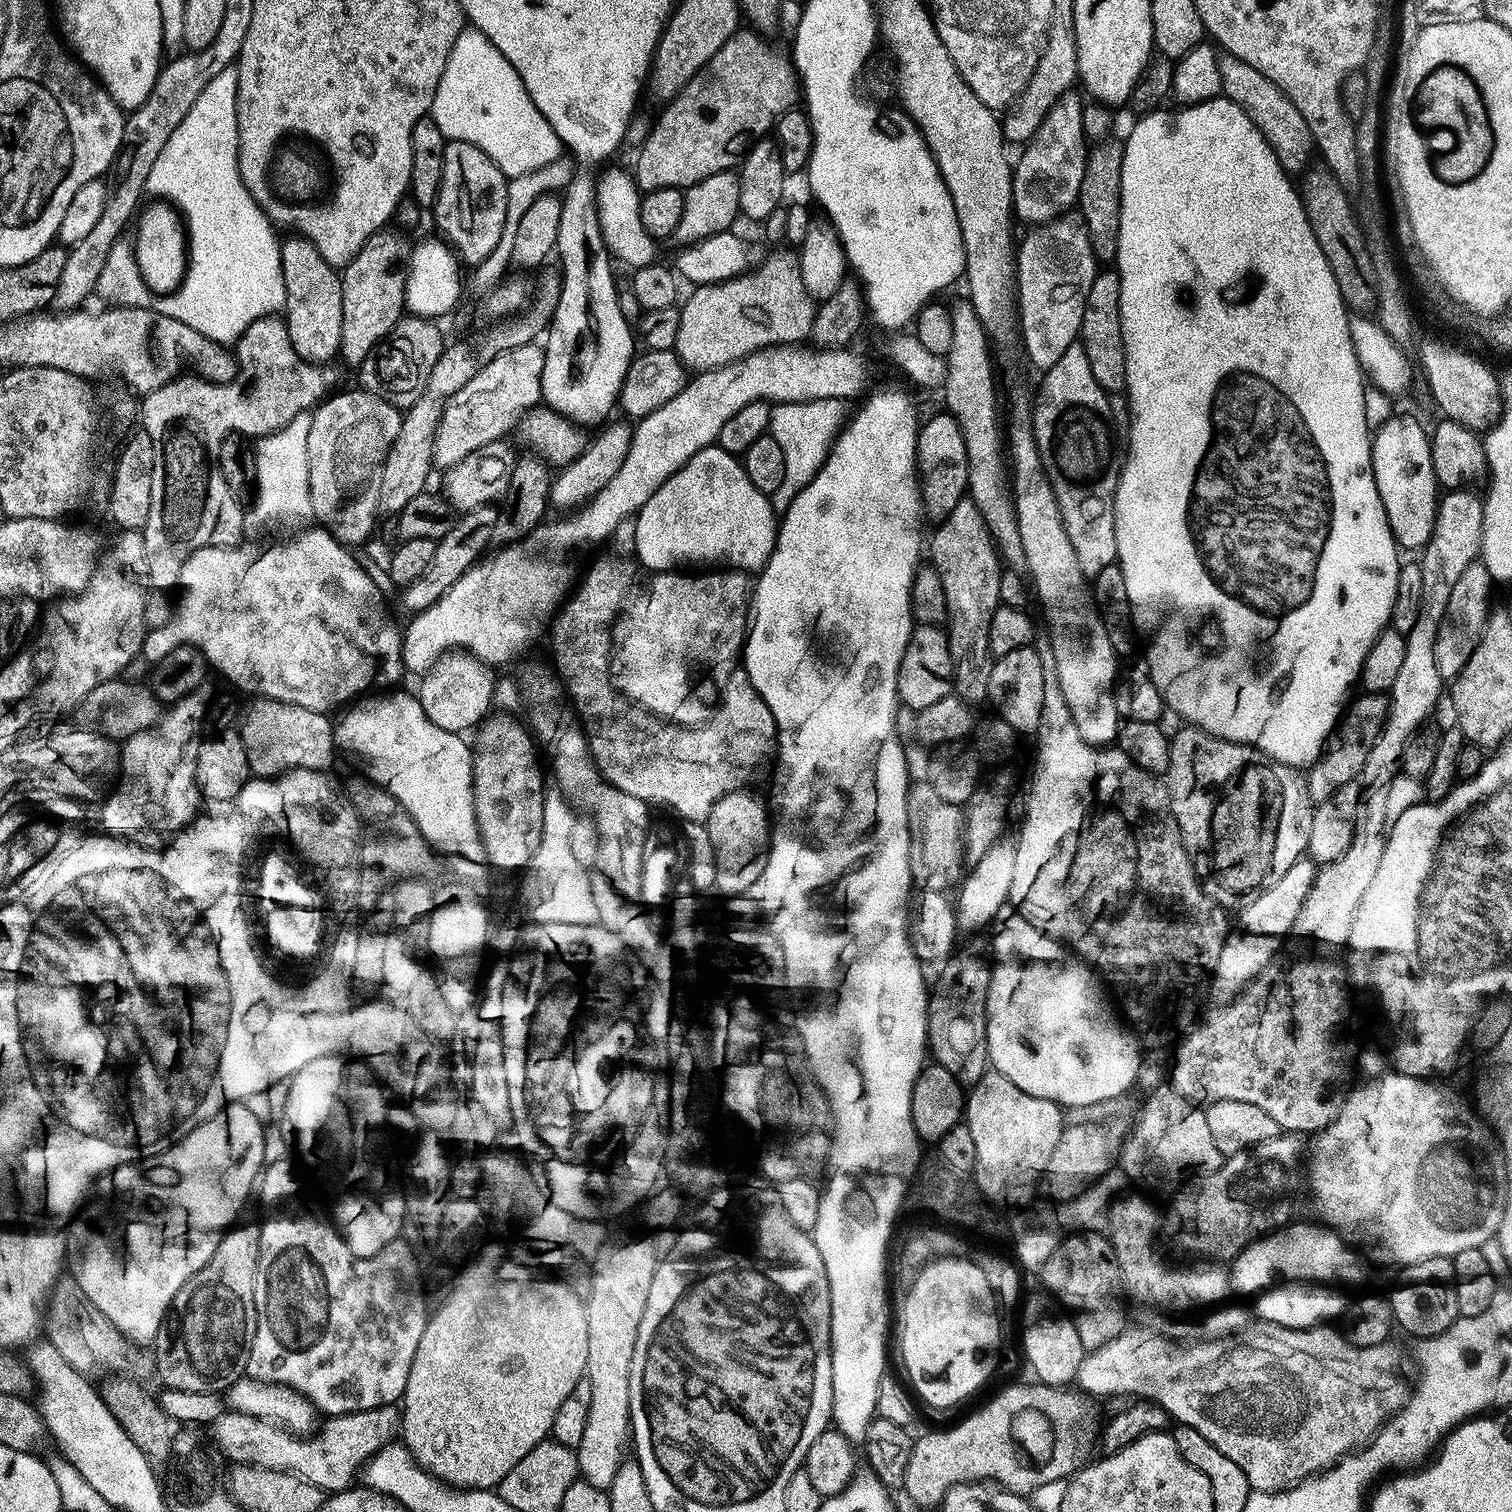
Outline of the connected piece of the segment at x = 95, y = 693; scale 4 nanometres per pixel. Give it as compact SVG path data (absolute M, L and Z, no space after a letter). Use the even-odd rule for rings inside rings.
M125 678L107 680L94 686L94 690L90 690L90 694L86 694L86 698L82 698L74 709L77 729L98 732L113 742L123 742L138 731L154 726L161 715L160 700L147 683Z

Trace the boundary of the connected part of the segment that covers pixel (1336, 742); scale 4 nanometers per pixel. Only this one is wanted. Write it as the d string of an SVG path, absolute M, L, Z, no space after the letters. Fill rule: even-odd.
M1365 691L1361 695L1357 700L1355 697L1347 705L1346 711L1343 713L1326 751L1315 764L1307 769L1308 797L1313 802L1330 798L1330 794L1334 794L1334 790L1338 790L1343 784L1359 781L1360 774L1364 770L1368 750L1374 746L1378 734L1383 730L1386 721L1388 721L1390 700L1385 693Z

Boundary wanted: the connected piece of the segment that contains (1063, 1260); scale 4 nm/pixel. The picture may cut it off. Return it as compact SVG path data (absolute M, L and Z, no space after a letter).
M1072 1232L1069 1236L1065 1235L1054 1246L1054 1254L1050 1254L1050 1258L1046 1258L1038 1270L1038 1276L1044 1283L1043 1291L1061 1309L1068 1308L1064 1310L1078 1330L1078 1338L1082 1338L1085 1350L1101 1348L1115 1336L1121 1335L1126 1328L1120 1271L1111 1239L1101 1232Z

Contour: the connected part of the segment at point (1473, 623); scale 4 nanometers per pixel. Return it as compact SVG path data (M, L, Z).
M1482 562L1468 566L1462 578L1458 578L1457 584L1454 585L1454 594L1451 595L1448 603L1446 623L1441 627L1436 643L1438 670L1445 681L1451 682L1460 673L1462 666L1466 666L1472 648L1484 631L1484 623L1488 620L1488 613L1493 607L1492 587L1494 587L1492 575L1488 573L1488 567Z

